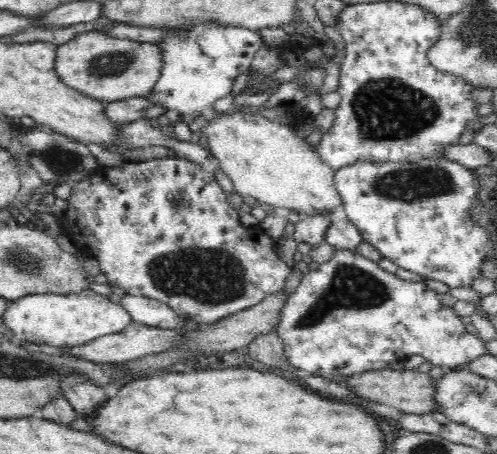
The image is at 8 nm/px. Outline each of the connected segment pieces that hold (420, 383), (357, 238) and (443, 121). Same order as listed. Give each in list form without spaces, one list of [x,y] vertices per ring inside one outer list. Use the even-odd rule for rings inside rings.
[[[386,368],[354,375],[345,382],[347,387],[367,399],[374,400],[386,406],[394,406],[404,414],[425,415],[431,412],[441,412],[441,402],[437,399],[439,380],[430,373],[422,373],[417,369],[394,370]]]
[[[336,211],[330,218],[329,228],[324,234],[324,243],[338,250],[354,251],[363,241],[359,231],[347,220],[347,214]]]
[[[368,2],[356,3],[349,6],[339,18],[339,32],[345,40],[346,55],[339,70],[339,83],[337,92],[341,94],[341,101],[337,108],[335,108],[335,121],[329,128],[328,132],[324,133],[322,138],[312,144],[313,149],[318,153],[320,160],[327,165],[330,165],[335,171],[342,166],[348,166],[358,162],[358,160],[371,160],[372,162],[402,162],[402,160],[409,160],[414,162],[420,158],[436,157],[438,150],[446,144],[454,144],[465,129],[465,125],[473,119],[479,117],[475,112],[475,103],[470,97],[472,86],[464,84],[464,81],[458,77],[446,73],[439,73],[428,61],[426,50],[434,44],[434,40],[438,38],[438,18],[418,5],[404,3],[404,2]]]

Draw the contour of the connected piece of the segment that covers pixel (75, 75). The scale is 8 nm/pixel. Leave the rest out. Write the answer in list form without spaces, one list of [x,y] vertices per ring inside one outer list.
[[[100,31],[80,33],[57,46],[54,70],[64,85],[102,104],[146,97],[160,76],[162,57],[156,45],[112,38]]]

